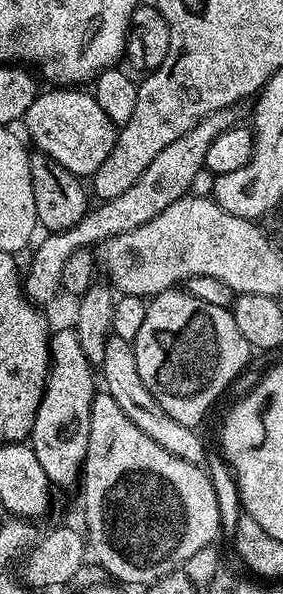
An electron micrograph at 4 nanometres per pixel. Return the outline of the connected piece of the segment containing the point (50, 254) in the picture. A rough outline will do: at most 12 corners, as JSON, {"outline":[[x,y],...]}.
{"outline":[[227,110],[161,148],[141,180],[48,233],[21,278],[54,300],[73,252],[106,244],[188,197]]}

